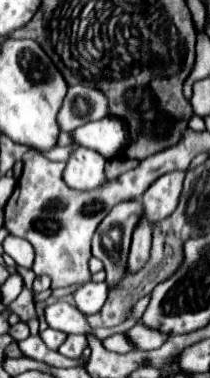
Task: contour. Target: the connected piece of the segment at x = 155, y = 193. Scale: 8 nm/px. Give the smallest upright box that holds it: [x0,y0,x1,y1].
[141,170,185,224]

